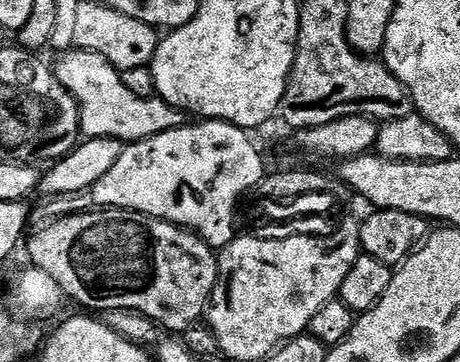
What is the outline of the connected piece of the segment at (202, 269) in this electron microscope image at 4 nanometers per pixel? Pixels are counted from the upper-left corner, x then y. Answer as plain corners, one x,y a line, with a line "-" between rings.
89,208
84,212
74,212
67,214
63,218
54,218
46,221
46,226
42,230
37,230
33,234
33,239
29,242
29,262
39,267
57,284
61,286
66,297
78,302
81,306
86,306
86,311
97,312
93,310
102,310
108,312
111,310
134,310
135,313
143,315
144,318
150,318
156,322
160,329
166,332
184,332
190,330
202,321
207,307
213,297
213,289
217,283
217,259
214,247
209,246
204,240
198,238
191,230
185,229
184,226
177,226
173,222
160,222
157,218
152,218
146,214
140,214
134,210
110,210
108,208

